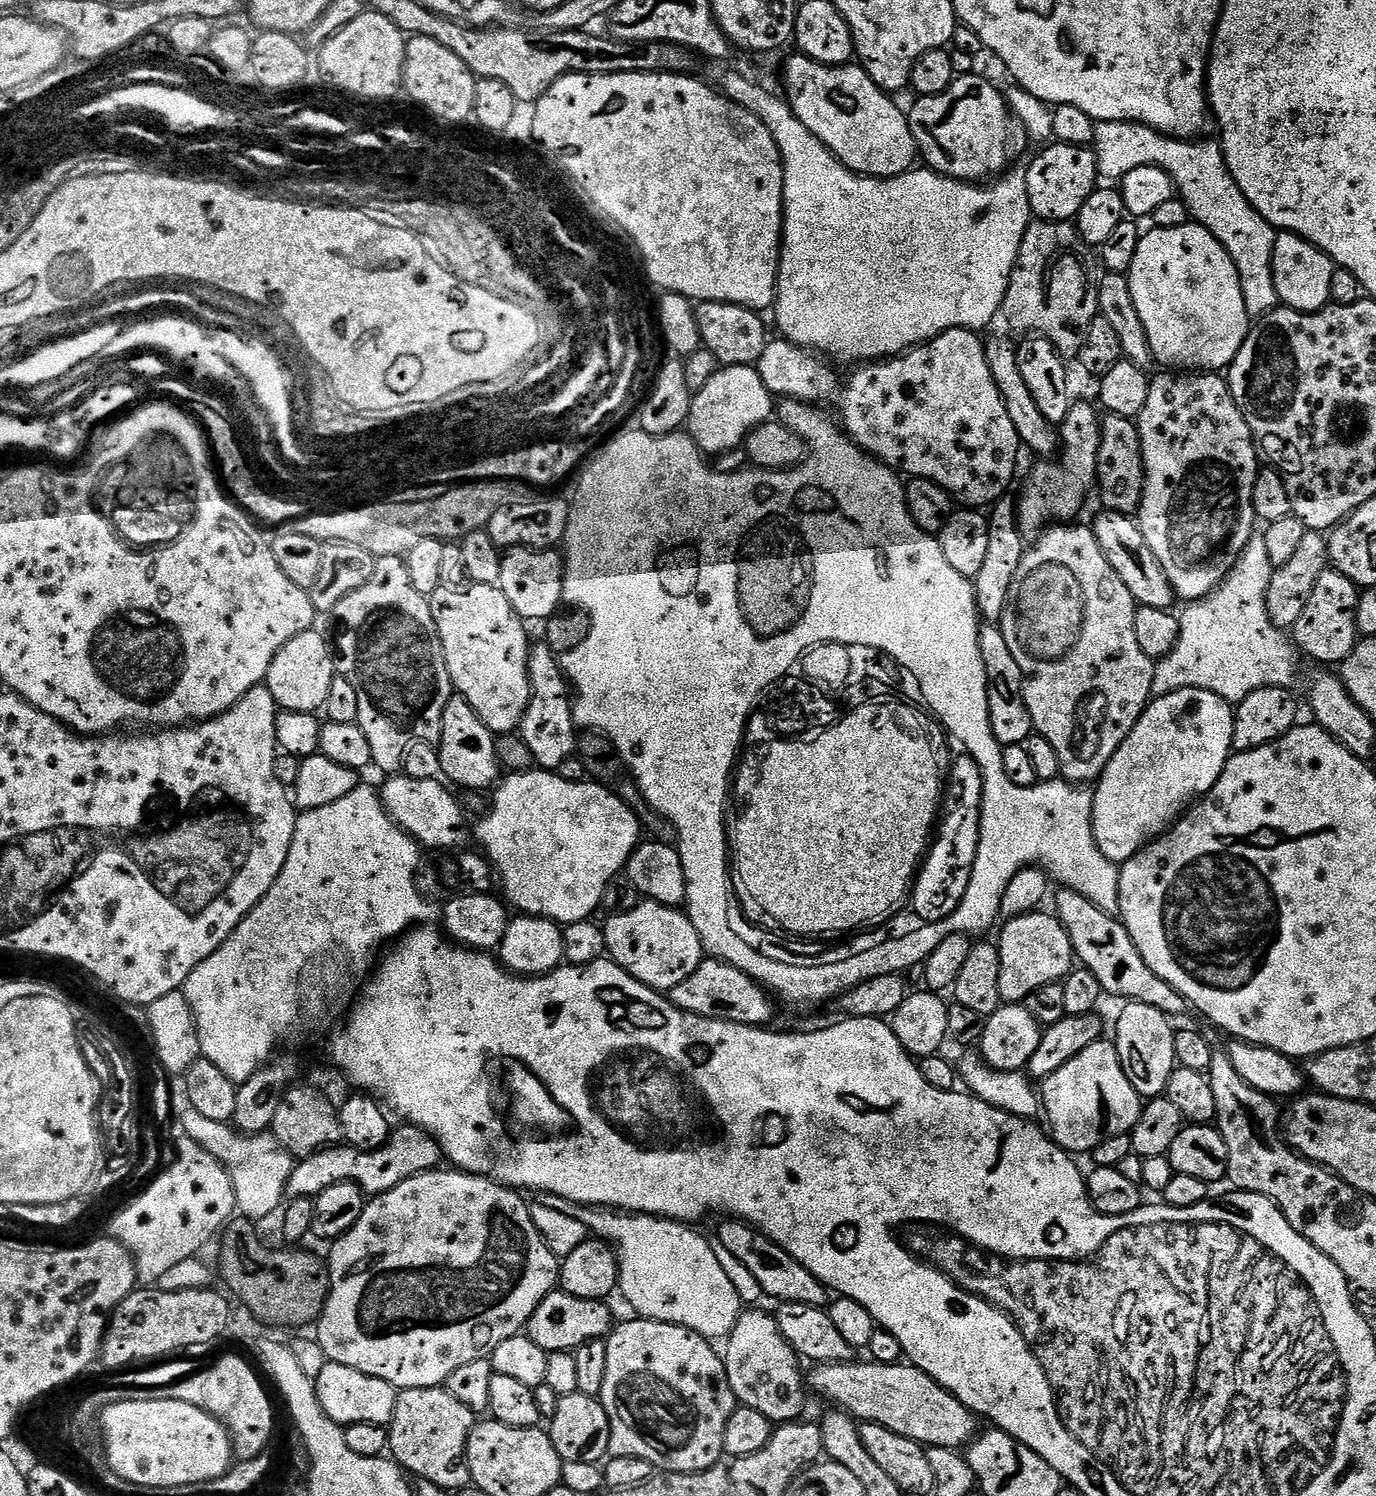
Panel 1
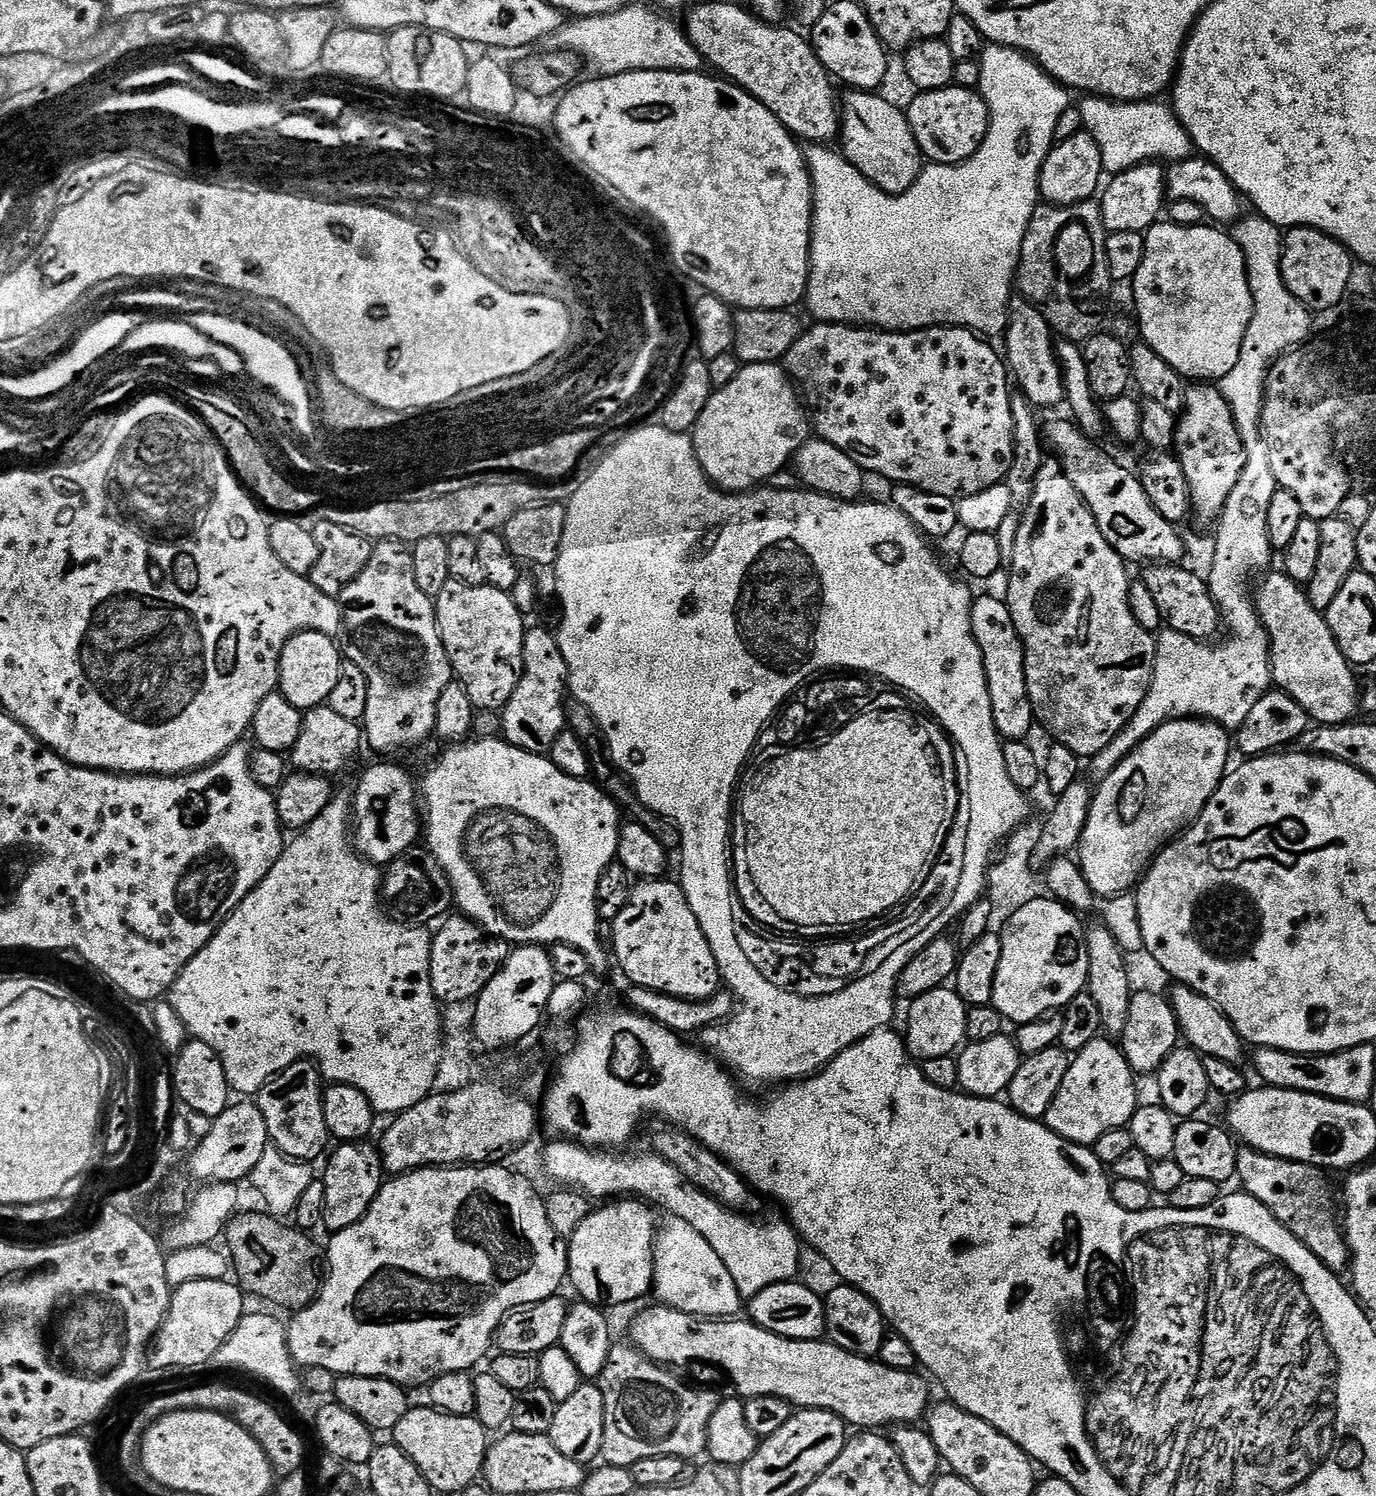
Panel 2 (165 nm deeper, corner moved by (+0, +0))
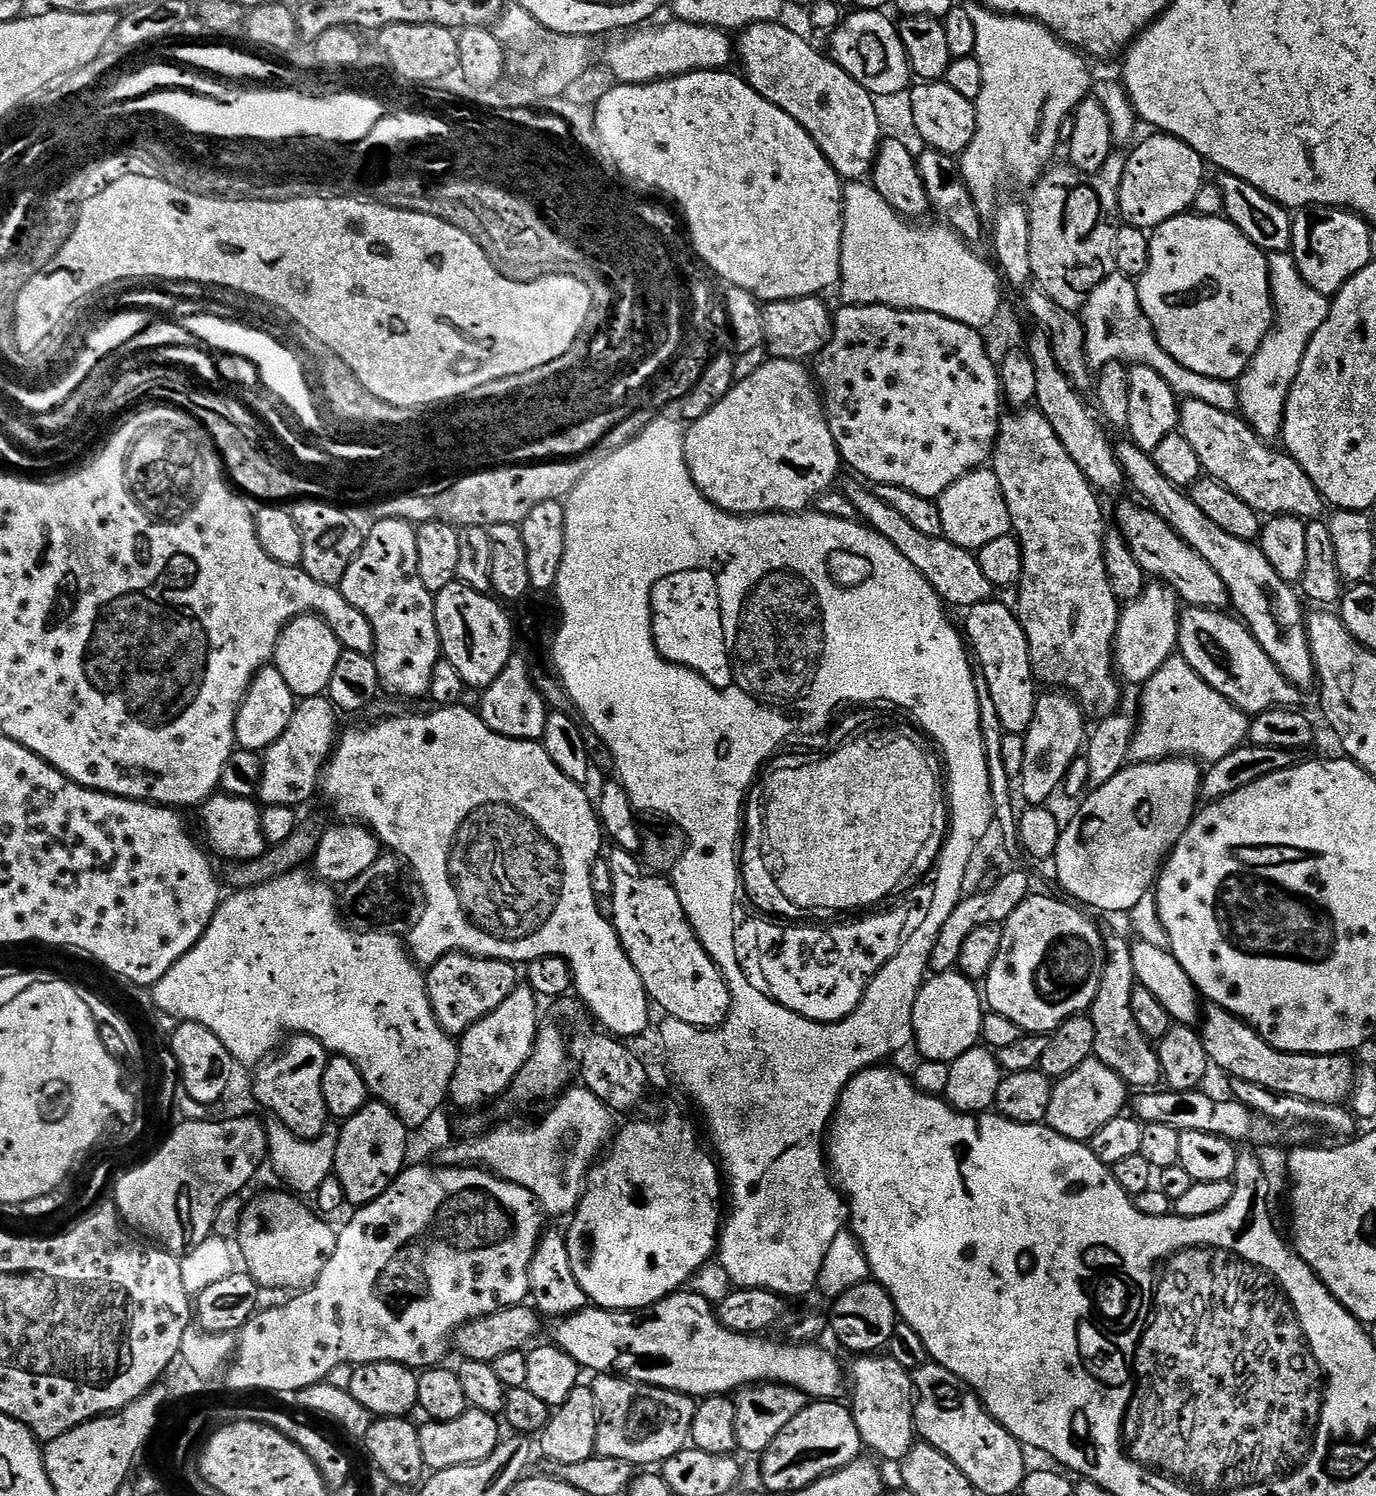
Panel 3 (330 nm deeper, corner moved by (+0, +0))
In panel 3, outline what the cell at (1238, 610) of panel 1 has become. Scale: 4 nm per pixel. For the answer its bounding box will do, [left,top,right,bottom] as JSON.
[1128,654,1249,764]

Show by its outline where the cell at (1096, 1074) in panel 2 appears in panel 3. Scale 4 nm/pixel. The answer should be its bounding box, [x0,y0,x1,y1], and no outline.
[1046,1058,1130,1142]

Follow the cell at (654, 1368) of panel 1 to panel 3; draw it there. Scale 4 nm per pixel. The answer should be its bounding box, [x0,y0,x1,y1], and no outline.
[590,1374,697,1466]

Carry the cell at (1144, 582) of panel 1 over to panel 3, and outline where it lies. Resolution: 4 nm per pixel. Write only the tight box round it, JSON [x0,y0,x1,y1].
[1179,607,1301,714]

